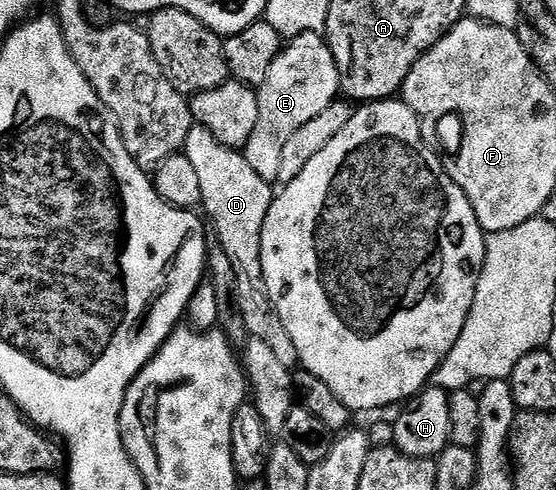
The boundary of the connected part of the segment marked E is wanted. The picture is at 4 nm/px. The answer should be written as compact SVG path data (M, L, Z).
M306 32L294 37L269 66L265 82L257 90L259 94L259 117L257 130L249 138L245 155L249 166L268 182L278 181L281 174L281 154L285 142L305 126L305 122L317 118L325 106L340 95L337 62L329 50L326 39L318 32Z

